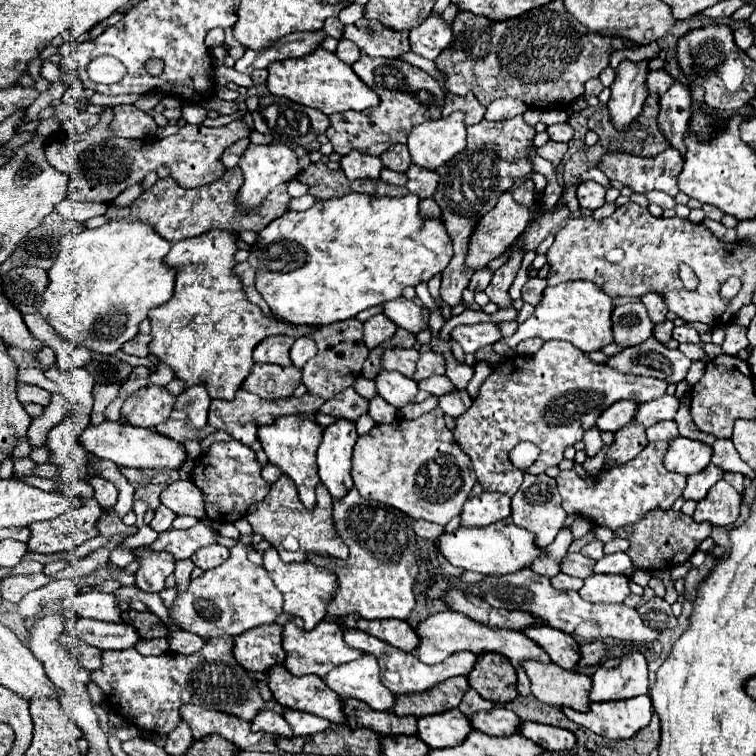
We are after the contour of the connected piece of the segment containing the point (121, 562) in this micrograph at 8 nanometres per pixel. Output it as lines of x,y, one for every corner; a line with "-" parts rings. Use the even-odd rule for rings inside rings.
118,547
111,552
110,562
120,568
124,568
128,566
130,562
134,562
134,554
132,554
128,548

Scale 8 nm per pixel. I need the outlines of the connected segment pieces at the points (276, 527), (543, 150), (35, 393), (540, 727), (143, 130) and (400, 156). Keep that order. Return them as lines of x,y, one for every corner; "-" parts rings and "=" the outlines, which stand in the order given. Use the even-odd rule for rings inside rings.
282,474
270,486
270,492
266,494
266,498
260,504
254,504
246,512
246,520
250,522
254,532
260,532
278,550
278,554
284,562
302,562
302,560
306,560
306,552
318,552
318,554
336,556
342,560
348,558
348,546
340,540
340,536
336,534
336,528
334,528
332,496
328,494
328,490
324,488
322,482
316,486
316,506
312,510
308,510
298,500
296,486
292,484
292,480
-
288,538
294,540
294,546
292,544
286,546
-
282,540
284,540
284,546
282,546
=
550,140
548,144
536,148
536,154
542,156
542,158
546,158
546,160
550,160
554,166
558,166
558,164
562,162
566,150
568,150
566,144
560,144
560,142
552,142
552,140
=
18,384
18,400
22,404
26,402
38,402
40,406
48,406
50,404
50,392
38,388
38,386
26,386
26,384
=
522,722
520,734
524,734
524,738
532,740
540,748
552,750
552,752
570,750
576,744
576,736
570,730
546,726
546,724
538,724
538,722
=
116,106
110,128
122,138
146,138
156,134
156,122
134,106
=
392,144
392,148
388,148
380,158
382,158
384,166
394,172
406,172
408,166
412,164
410,152
404,144

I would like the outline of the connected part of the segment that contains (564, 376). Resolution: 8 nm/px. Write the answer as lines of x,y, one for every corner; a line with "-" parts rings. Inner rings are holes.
548,340
548,342
544,342
544,346
536,354
532,354
532,356
516,354
510,358
504,358
492,370
492,374
480,386
478,398
472,402
472,408
466,410
460,418
456,418
454,440
458,442
462,452
470,456
476,478
484,490
514,496
522,484
524,472
518,470
510,462
508,454
518,442
528,440
528,442
534,442
542,450
538,460
528,470
530,474
542,474
546,468
558,466
562,462
564,450
568,446
574,446
576,442
580,442
584,432
596,426
596,418
610,404
614,404
618,400
632,400
636,404
644,404
654,398
664,396
666,386
668,384
658,378
622,374
622,372
608,368
606,364
596,364
584,352
580,352
578,348
574,348
572,344
568,344
564,340

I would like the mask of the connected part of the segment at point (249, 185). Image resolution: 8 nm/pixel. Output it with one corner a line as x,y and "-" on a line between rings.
250,144
250,146
246,148
246,152
244,152
244,156
240,158
240,168
242,168
242,172
244,172
246,182
244,182
244,186
242,186
240,194
238,194
238,204
240,204
244,210
254,210
254,208
258,208
274,186
296,178
296,174
300,172
300,168
298,168
298,158
296,158
294,150
288,148
286,144
268,144
268,146

